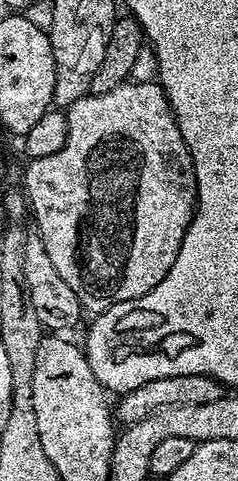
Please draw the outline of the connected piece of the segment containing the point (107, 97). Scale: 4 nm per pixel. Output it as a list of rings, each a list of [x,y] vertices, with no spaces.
[[[126,80],[115,88],[111,88],[111,92],[88,93],[85,97],[75,100],[75,104],[67,107],[67,117],[69,127],[63,148],[59,152],[55,152],[55,156],[34,158],[28,163],[29,167],[25,170],[23,194],[27,199],[31,218],[33,214],[34,220],[37,221],[38,231],[36,230],[36,233],[40,237],[41,244],[45,247],[47,256],[51,256],[51,264],[55,264],[55,272],[59,272],[59,276],[63,276],[63,280],[67,280],[71,292],[75,292],[75,296],[81,301],[81,305],[86,311],[100,312],[119,304],[121,301],[135,300],[147,292],[151,292],[151,288],[155,288],[159,284],[159,280],[163,280],[167,276],[167,272],[171,272],[171,264],[175,264],[175,256],[179,256],[183,236],[195,213],[197,181],[189,149],[177,127],[177,117],[173,115],[173,109],[169,106],[165,89],[156,81],[134,82]]]

